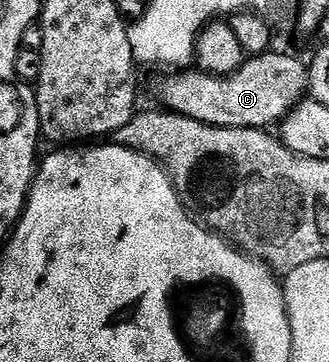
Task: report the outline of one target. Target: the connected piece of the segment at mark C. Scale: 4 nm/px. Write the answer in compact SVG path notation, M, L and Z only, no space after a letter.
M272 50L261 56L244 59L243 64L231 76L210 76L208 72L198 70L179 70L167 74L159 88L163 99L162 107L181 116L188 116L202 124L221 126L222 128L261 128L270 129L270 124L278 125L304 99L307 87L308 65L287 52Z

